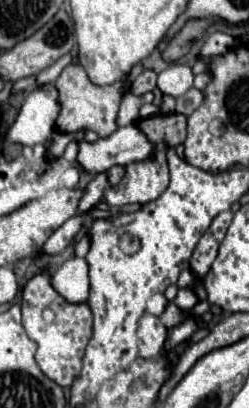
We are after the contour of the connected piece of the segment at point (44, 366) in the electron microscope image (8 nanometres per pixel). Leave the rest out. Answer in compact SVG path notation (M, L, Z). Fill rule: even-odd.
M35 276L27 282L23 290L23 328L31 340L37 342L37 364L41 372L51 378L61 388L69 388L77 374L81 372L81 358L91 336L91 310L87 304L69 304L65 302L49 282L49 276ZM51 308L55 312L53 322L43 320L43 310Z

